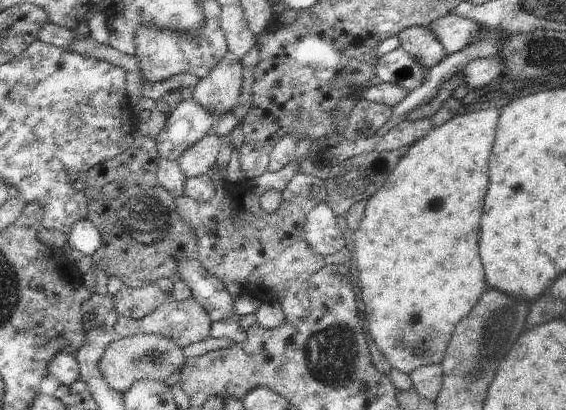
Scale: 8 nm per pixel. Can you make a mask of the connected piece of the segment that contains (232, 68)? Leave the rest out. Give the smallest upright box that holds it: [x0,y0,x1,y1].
[192,51,242,121]

